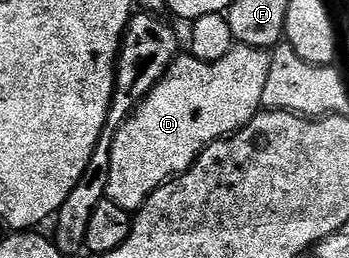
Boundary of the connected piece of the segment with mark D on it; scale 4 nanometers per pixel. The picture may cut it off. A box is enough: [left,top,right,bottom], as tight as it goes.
[106,44,271,212]

